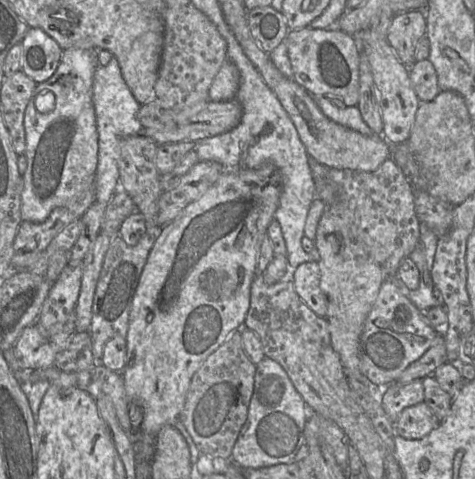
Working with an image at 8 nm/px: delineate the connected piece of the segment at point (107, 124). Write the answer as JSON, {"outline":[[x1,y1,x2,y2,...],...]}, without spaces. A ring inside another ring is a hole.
{"outline":[[114,57,105,66,98,65,93,78,92,101,98,133,98,164,95,175,96,202,107,204,120,189,118,159,123,140,141,134,143,126,138,119,141,104,137,102,124,81,118,60]]}

